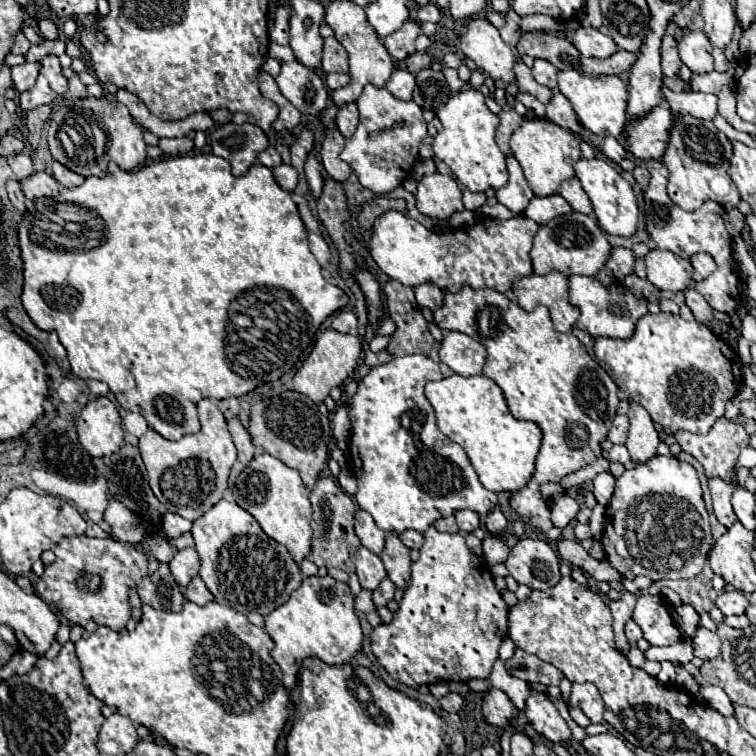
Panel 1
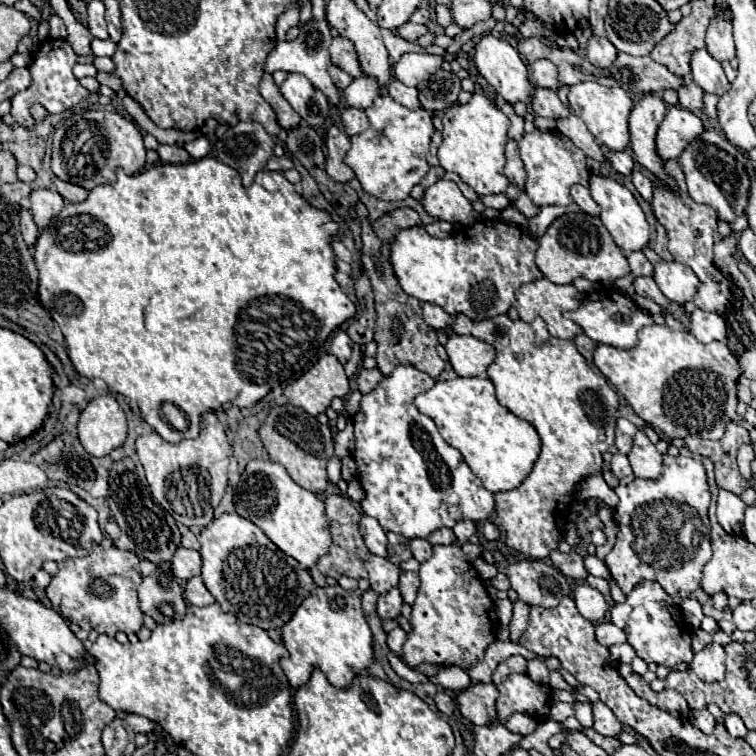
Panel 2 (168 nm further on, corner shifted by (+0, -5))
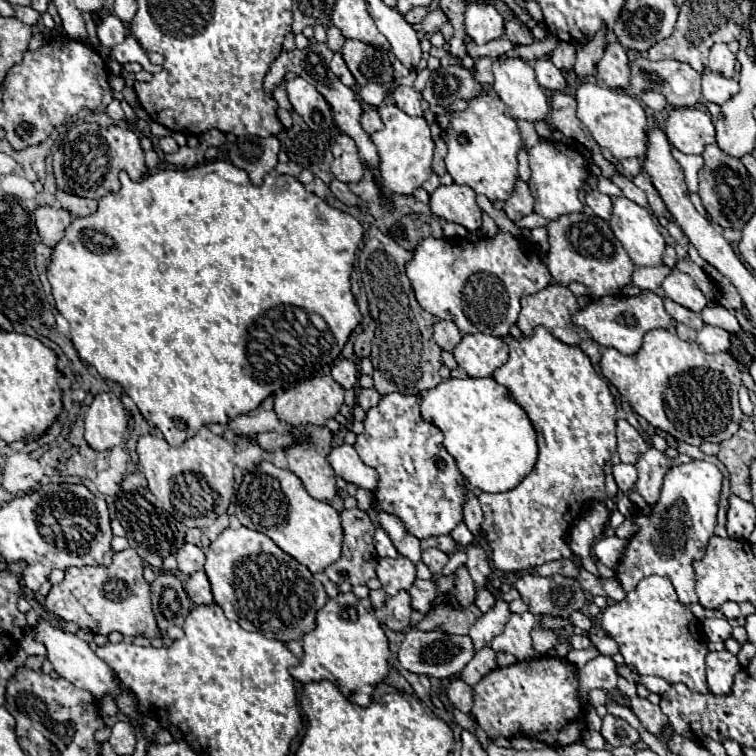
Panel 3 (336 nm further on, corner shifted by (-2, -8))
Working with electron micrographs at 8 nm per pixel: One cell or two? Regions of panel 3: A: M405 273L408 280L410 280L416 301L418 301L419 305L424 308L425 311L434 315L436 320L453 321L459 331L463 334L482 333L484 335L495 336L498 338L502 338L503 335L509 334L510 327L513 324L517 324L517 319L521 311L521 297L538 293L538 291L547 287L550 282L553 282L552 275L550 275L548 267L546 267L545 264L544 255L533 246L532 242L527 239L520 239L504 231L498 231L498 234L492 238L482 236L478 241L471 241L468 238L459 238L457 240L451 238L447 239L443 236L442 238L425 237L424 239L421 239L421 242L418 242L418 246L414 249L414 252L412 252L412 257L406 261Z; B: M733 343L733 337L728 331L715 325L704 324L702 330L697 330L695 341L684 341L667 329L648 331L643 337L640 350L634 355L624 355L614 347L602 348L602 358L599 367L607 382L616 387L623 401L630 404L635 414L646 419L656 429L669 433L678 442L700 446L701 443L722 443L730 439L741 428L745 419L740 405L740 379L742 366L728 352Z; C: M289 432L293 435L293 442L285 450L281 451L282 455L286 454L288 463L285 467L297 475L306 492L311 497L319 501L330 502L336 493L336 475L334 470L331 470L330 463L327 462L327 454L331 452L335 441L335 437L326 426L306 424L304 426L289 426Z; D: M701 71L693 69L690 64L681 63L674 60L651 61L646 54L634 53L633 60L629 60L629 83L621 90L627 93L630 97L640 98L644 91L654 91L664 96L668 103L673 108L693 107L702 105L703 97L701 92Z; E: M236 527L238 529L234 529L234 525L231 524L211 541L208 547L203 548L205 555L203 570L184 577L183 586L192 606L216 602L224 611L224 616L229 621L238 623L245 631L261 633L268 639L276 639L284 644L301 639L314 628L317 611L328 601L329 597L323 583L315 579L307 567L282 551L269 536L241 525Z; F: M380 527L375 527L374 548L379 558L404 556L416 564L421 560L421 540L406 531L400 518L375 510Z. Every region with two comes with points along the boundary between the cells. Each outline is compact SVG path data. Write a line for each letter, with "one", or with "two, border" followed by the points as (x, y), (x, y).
A: one
B: two, border (694, 342), (708, 353), (721, 350), (727, 352)
C: one
D: one
E: two, border (203, 569), (210, 584), (211, 595), (214, 601)
F: two, border (381, 526), (391, 541), (399, 555)

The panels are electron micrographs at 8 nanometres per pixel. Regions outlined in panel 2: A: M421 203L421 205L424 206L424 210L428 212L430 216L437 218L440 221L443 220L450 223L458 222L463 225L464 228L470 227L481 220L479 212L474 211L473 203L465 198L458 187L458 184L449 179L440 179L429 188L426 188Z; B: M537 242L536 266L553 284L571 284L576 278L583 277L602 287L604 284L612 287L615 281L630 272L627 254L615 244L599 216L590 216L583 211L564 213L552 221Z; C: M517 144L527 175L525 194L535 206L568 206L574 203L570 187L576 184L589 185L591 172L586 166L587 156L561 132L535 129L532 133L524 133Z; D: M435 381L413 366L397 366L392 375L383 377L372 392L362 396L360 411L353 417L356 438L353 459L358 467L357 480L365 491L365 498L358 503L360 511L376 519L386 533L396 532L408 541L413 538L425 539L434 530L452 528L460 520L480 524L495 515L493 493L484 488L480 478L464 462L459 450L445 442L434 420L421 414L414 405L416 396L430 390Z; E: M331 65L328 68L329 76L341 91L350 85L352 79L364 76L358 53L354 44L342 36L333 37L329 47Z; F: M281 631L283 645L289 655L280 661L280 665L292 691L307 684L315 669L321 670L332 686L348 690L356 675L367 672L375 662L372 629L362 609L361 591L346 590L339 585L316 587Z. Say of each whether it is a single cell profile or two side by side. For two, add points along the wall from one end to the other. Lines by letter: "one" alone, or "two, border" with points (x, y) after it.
A: one
B: one
C: one
D: one
E: two, border (331, 63), (343, 69), (352, 78)
F: one

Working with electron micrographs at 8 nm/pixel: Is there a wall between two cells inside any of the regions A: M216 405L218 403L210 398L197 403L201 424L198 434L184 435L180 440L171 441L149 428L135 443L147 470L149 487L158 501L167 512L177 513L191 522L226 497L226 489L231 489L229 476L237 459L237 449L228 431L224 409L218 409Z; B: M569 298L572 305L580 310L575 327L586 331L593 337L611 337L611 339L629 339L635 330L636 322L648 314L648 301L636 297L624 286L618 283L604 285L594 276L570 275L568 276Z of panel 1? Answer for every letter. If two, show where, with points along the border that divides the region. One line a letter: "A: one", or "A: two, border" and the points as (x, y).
A: one
B: one

